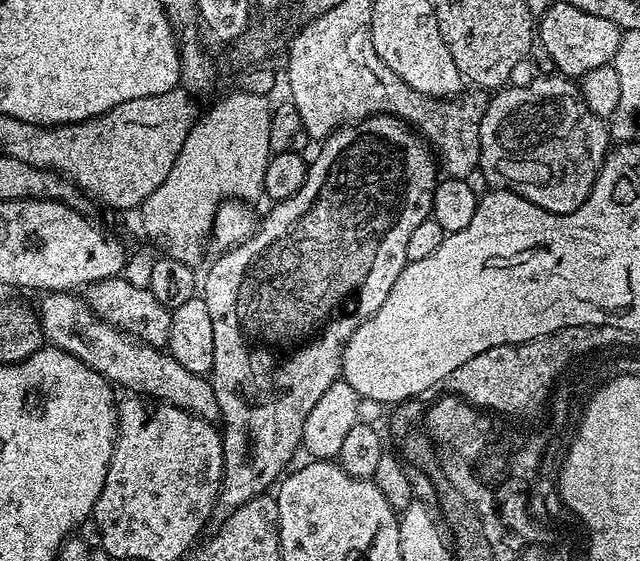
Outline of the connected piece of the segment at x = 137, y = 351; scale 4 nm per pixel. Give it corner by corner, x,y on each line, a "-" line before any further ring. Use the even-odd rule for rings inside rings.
49,292
42,297
43,300
37,307
37,315
39,318
39,325
43,330
44,341
52,348
60,348
61,350
68,353
68,355
73,358
80,360
85,364
85,366
92,368
97,372
97,374
106,378
106,380
113,386
118,386
119,384
123,388
128,388
127,392
131,394
138,394
140,397
148,398
147,396
152,396
153,401
158,402
160,405
171,405
173,407
180,408
182,411
190,412
191,415
199,417
200,420
215,422
220,419
219,407
217,406
217,394
213,394
213,386
211,385
210,379
207,376
198,376
193,374
189,370
185,370
185,366
181,366
181,362
177,362
170,354
166,351
150,348
147,344
142,344
139,340
134,340
131,336
128,336
125,332
120,332
118,328
115,328
111,324
106,324
105,321
100,316
95,315
87,306
86,299
80,298
78,300
78,295
69,292

